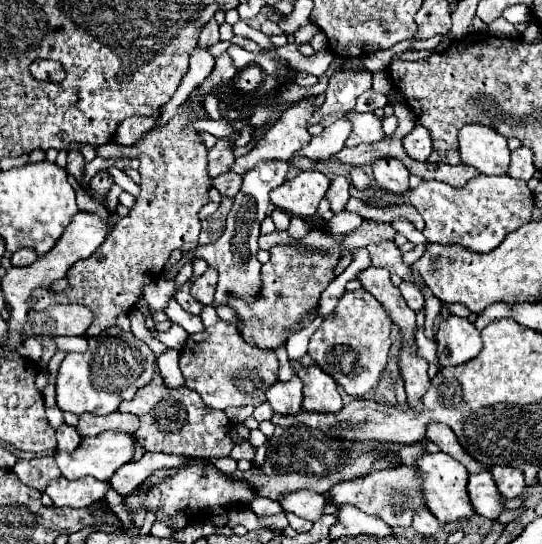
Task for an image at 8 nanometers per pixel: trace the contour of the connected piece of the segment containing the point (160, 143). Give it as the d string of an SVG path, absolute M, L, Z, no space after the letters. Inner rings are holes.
M179 108L177 116L173 120L169 120L163 128L151 132L139 146L119 146L115 143L108 143L98 147L97 156L102 158L121 158L127 156L131 159L139 158L141 166L139 166L139 174L141 174L141 192L133 204L133 208L129 210L131 214L125 218L119 218L119 222L113 226L113 230L109 232L109 236L105 238L105 242L85 260L79 260L71 266L71 270L67 272L69 278L69 286L63 292L47 292L47 290L37 290L37 302L39 302L39 294L45 294L49 298L47 304L81 304L87 306L93 312L93 328L97 328L97 334L101 334L103 330L107 330L109 326L115 324L115 316L121 312L127 312L129 306L137 304L141 290L145 284L148 284L161 274L165 262L169 260L173 250L193 250L197 248L197 238L201 232L201 220L199 220L199 210L209 202L209 188L211 188L211 176L207 172L207 148L203 146L203 142L197 136L197 130L189 126L191 120L195 118L203 118L203 114L199 114L199 110L185 114L183 108Z

